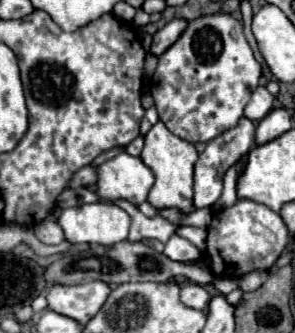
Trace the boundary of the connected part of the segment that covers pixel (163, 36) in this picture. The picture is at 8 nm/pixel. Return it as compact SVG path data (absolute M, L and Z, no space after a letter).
M171 20L169 24L165 24L159 32L155 32L153 42L151 42L151 46L149 46L147 52L153 54L153 56L161 56L181 36L181 32L185 30L185 26L187 26L185 20Z

